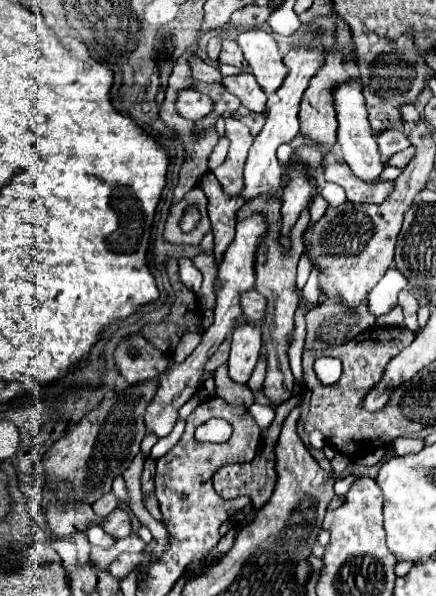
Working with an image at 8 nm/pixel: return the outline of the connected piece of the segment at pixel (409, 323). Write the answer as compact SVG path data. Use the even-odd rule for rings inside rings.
M404 289L404 291L400 291L400 295L398 295L398 305L400 305L402 311L404 311L406 327L408 327L410 331L416 331L416 329L418 329L418 321L416 321L418 299L416 299L408 289Z

